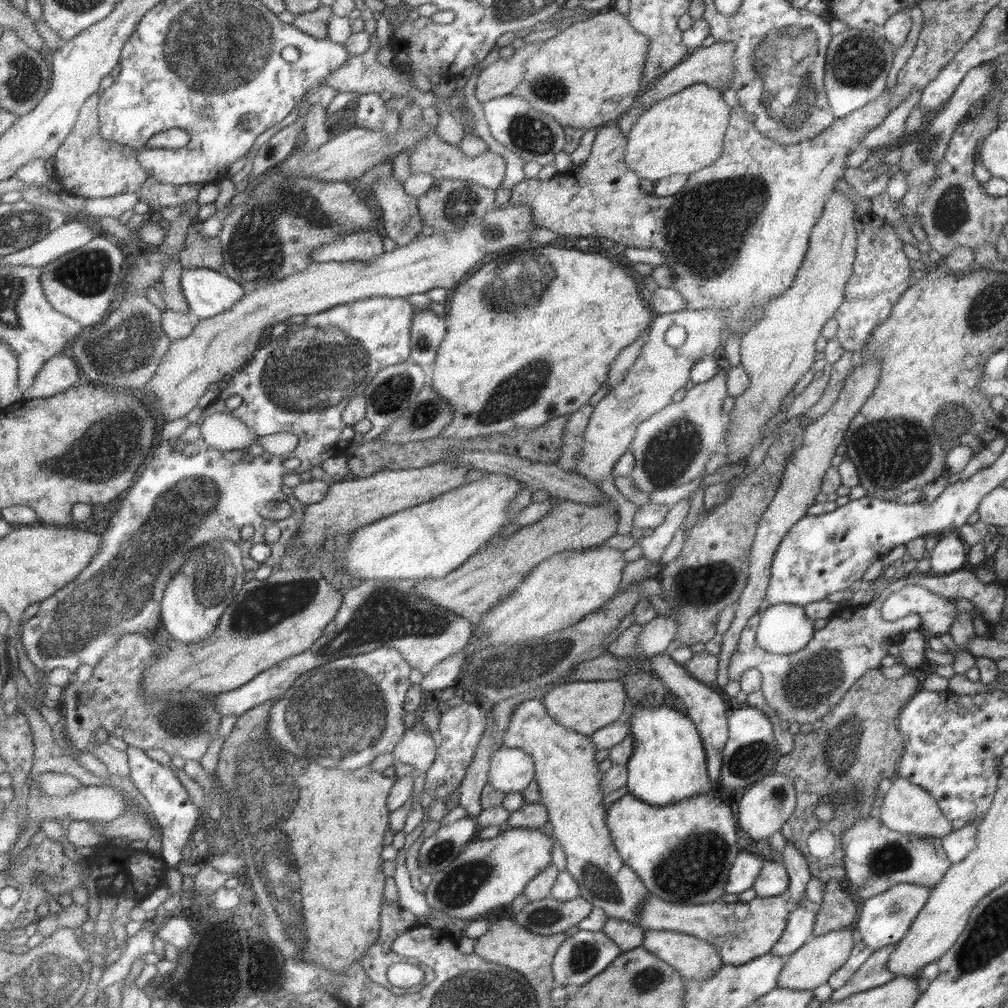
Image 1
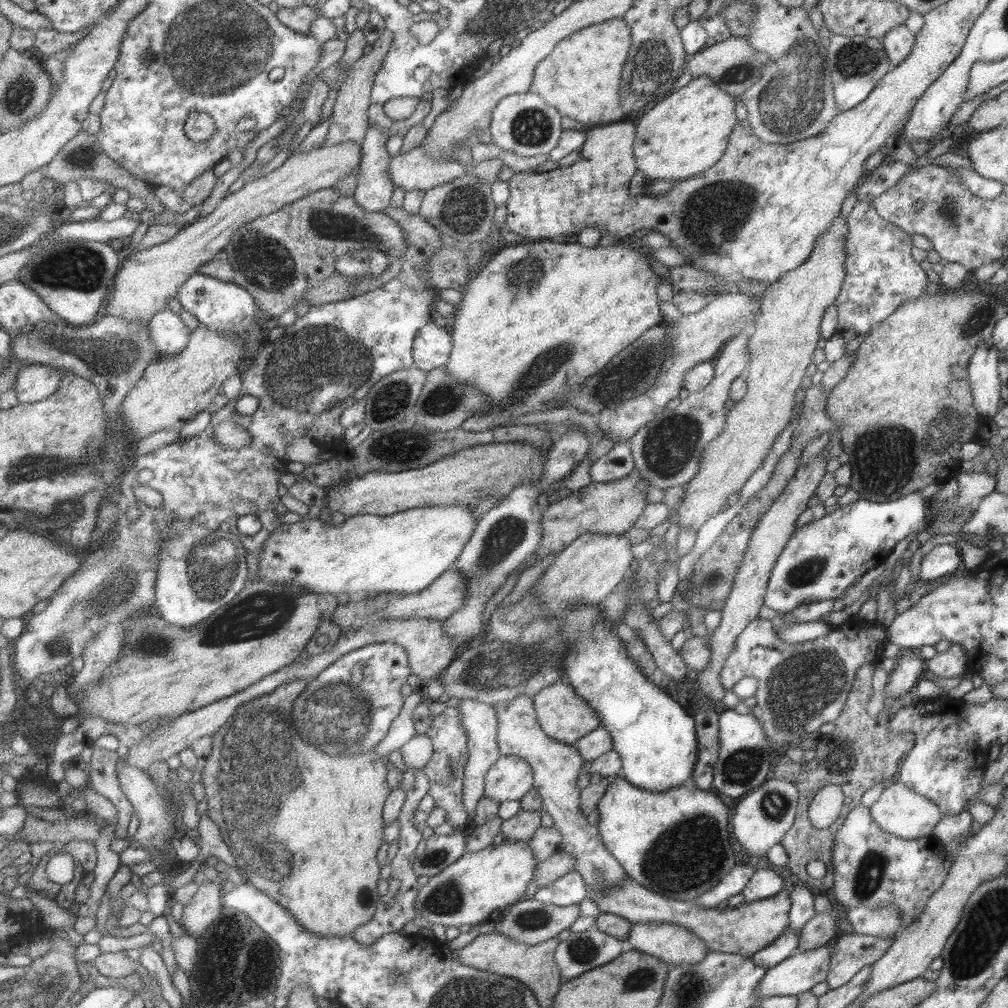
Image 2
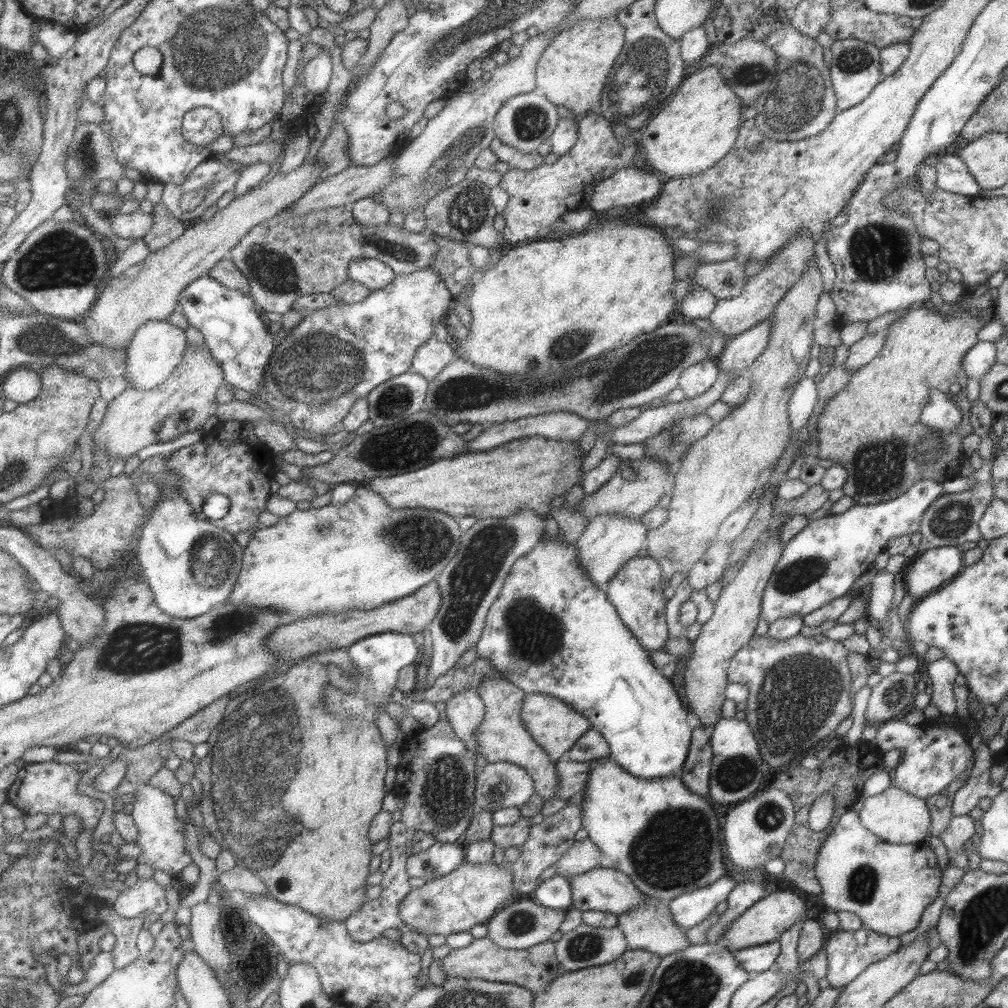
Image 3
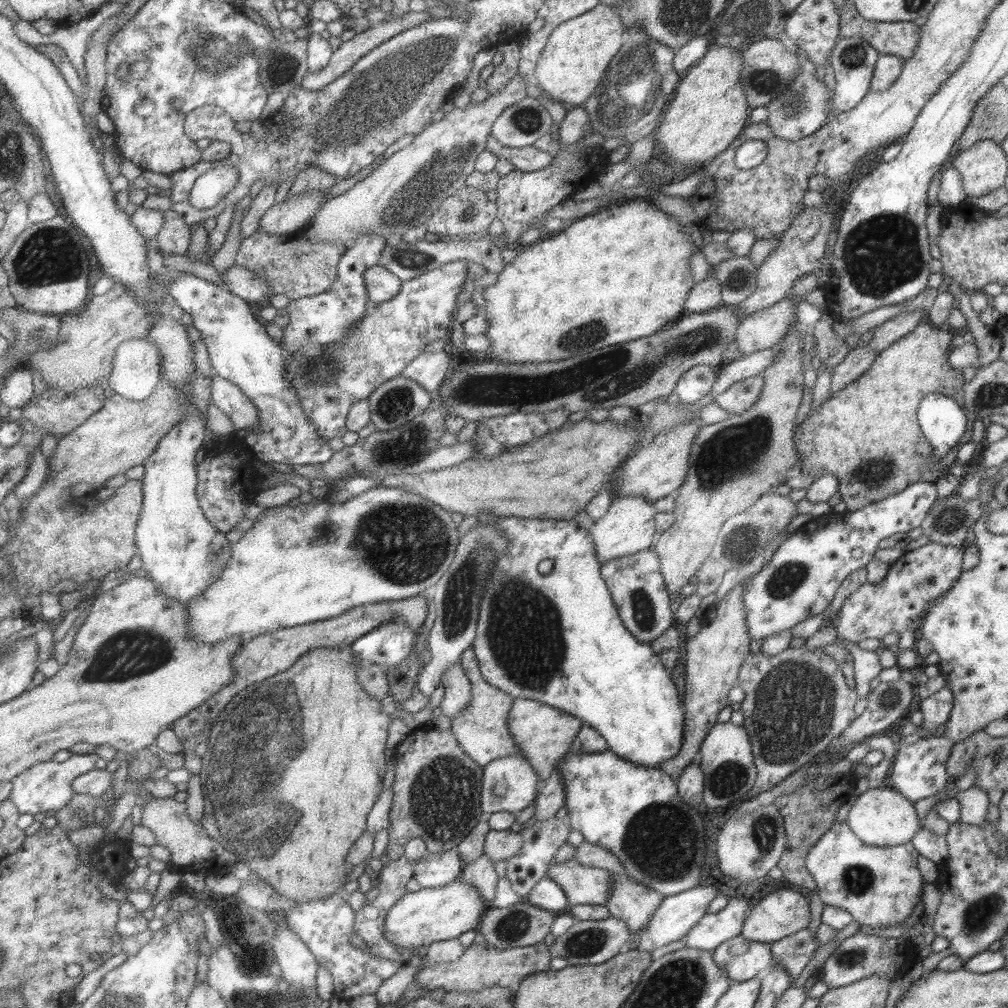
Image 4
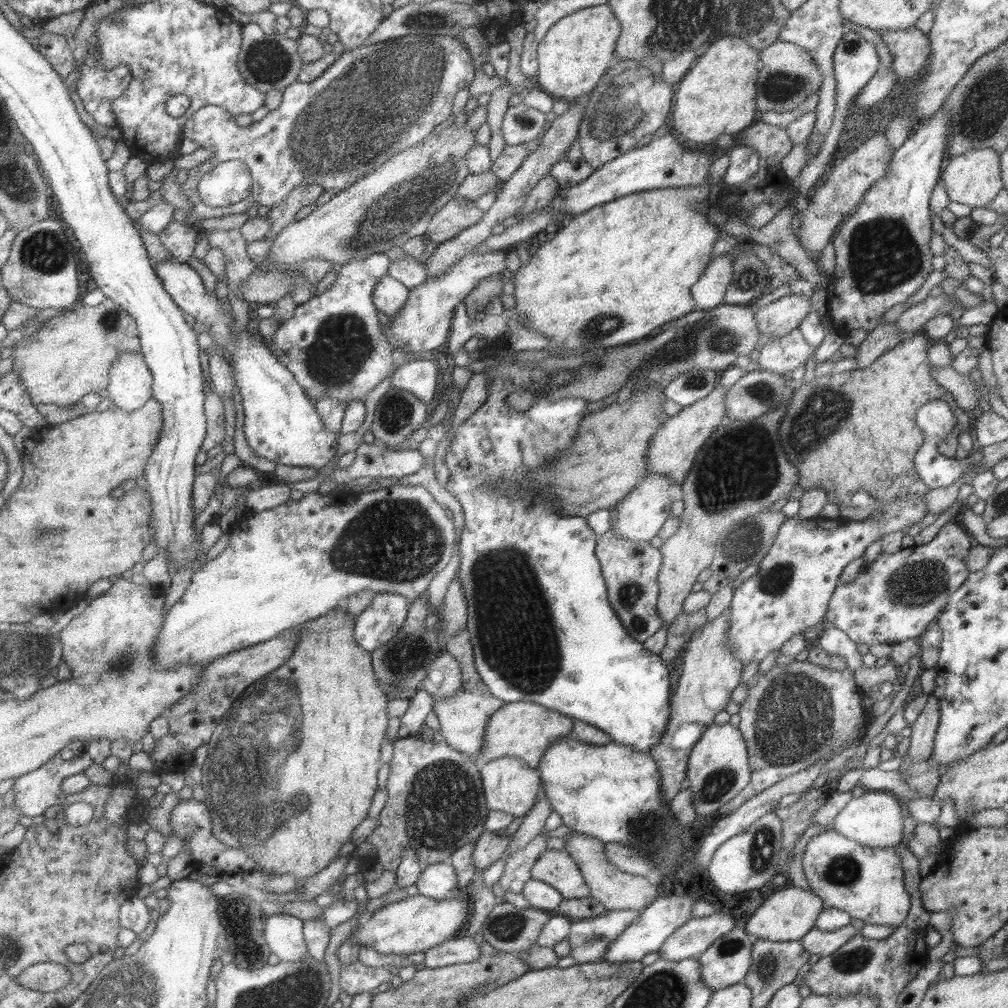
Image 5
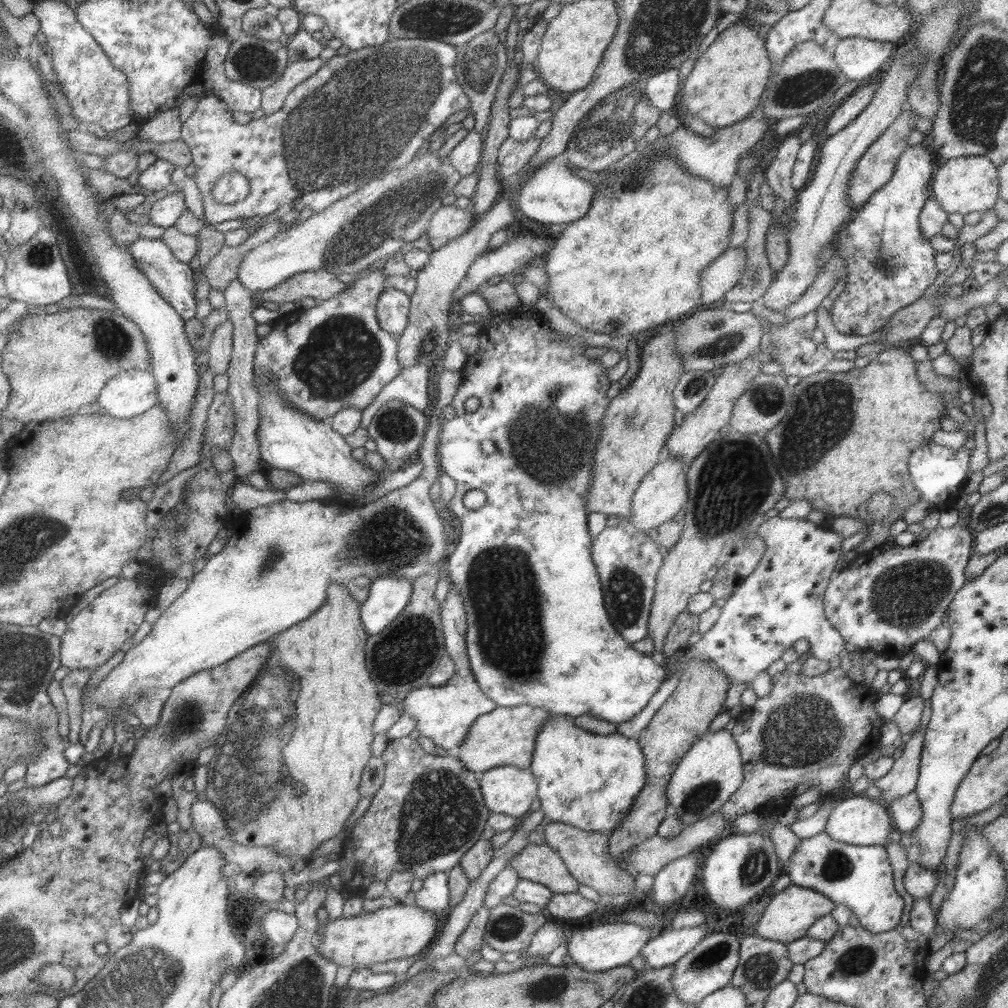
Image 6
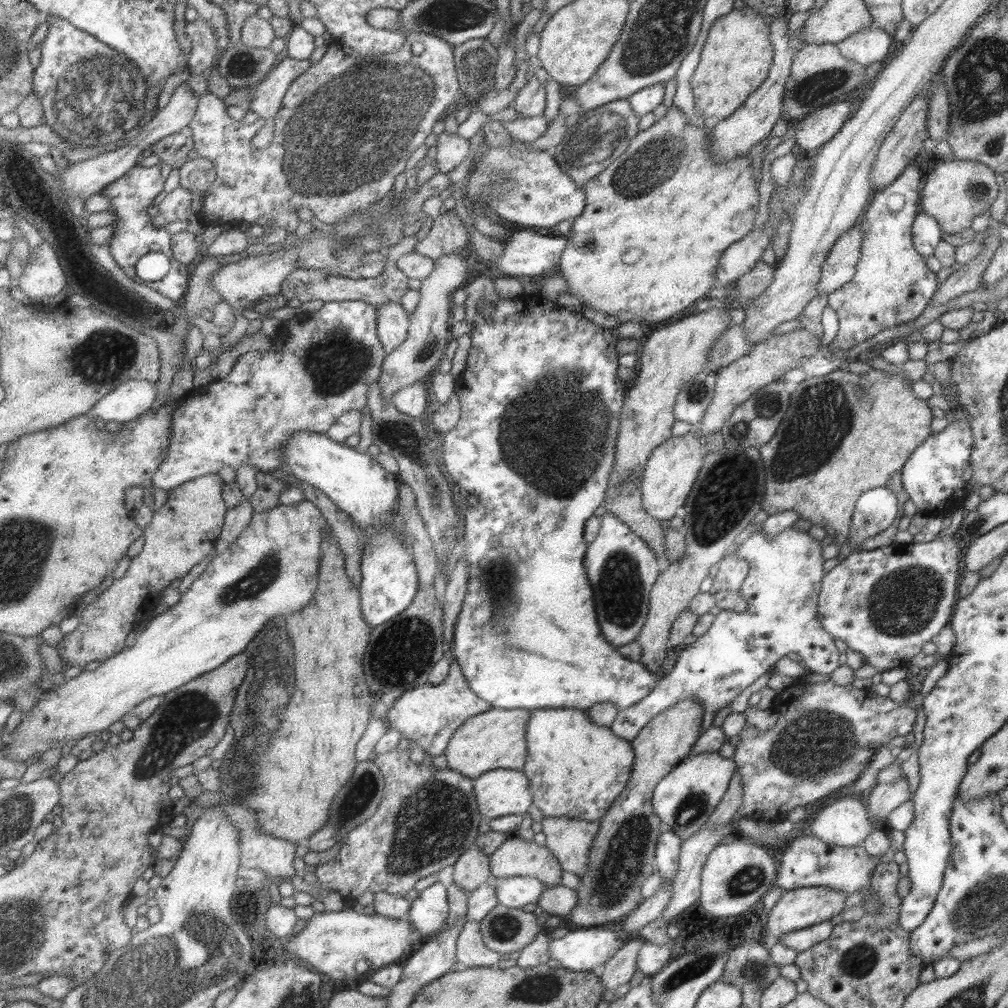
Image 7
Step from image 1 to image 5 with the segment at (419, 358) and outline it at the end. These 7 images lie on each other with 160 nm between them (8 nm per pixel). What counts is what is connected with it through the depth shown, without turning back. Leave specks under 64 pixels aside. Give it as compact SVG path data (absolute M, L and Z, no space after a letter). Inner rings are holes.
M414 359L397 365L390 378L393 388L413 394L421 403L429 403L435 394L437 366L429 359Z

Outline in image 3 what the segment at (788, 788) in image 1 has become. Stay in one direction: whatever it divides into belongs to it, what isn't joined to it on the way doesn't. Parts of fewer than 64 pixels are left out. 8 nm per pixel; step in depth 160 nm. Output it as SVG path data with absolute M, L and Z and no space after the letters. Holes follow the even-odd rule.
M769 787L757 796L754 794L725 812L721 822L722 842L727 850L727 858L733 866L751 870L761 868L771 859L780 855L788 832L794 823L794 808L790 796L777 788Z

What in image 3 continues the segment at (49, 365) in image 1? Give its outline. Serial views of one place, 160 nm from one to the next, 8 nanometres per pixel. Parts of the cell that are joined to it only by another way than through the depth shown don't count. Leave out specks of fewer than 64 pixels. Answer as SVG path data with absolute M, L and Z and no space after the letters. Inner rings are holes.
M19 368L5 377L1 384L3 396L10 401L19 404L29 403L35 400L43 390L43 378L41 370Z

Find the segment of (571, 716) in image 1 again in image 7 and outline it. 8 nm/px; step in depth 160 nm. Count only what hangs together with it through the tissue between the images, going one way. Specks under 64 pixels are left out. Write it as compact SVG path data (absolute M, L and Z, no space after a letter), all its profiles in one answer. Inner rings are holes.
M491 707L485 712L465 719L449 738L445 755L446 767L471 779L482 772L506 768L521 770L526 757L525 725L526 709L502 709Z

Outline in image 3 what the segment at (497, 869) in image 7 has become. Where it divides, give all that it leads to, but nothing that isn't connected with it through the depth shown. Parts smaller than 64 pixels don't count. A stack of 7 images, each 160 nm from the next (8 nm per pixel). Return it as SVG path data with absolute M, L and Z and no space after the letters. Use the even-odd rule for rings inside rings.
M593 868L583 874L567 878L569 889L571 889L571 908L579 909L582 912L591 910L599 912L609 912L615 916L625 912L631 912L637 908L641 902L647 900L647 896L637 891L631 880L613 868Z

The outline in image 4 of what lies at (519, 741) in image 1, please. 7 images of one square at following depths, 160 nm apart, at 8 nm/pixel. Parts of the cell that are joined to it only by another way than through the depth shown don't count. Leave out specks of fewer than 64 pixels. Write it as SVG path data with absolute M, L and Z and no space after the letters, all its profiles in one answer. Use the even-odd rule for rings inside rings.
M471 646L467 647L460 657L458 664L470 682L470 699L466 707L461 709L457 716L450 718L449 729L453 733L457 744L480 767L484 767L493 759L504 756L523 757L522 752L514 745L506 725L506 716L514 698L483 680Z

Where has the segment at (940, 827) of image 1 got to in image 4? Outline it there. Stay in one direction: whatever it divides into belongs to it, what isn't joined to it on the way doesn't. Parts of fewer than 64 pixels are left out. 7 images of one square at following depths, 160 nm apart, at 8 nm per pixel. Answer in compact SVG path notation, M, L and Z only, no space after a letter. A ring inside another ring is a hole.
M888 785L867 789L857 796L844 822L863 844L887 848L910 842L911 837L921 828L913 803Z

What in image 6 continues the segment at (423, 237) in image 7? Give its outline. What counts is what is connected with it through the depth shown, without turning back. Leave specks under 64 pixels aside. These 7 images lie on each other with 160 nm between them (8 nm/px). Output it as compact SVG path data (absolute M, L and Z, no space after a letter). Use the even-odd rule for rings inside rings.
M440 206L434 212L433 218L431 218L424 231L431 250L437 250L446 242L461 236L473 225L473 222L473 212L470 207Z

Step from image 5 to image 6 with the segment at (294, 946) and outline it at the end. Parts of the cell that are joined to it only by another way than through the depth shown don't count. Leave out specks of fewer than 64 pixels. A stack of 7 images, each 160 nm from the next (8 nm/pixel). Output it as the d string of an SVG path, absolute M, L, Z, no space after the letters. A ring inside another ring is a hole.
M270 910L263 919L263 929L266 936L275 944L287 946L299 931L300 920L296 914L283 910Z

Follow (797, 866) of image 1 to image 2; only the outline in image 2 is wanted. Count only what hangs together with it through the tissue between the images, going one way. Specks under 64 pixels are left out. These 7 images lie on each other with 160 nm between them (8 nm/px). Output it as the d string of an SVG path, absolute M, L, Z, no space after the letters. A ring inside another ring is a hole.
M792 884L787 894L789 895L789 900L791 900L788 912L788 929L791 929L795 935L799 935L807 920L817 914L813 910L815 891L805 885L801 887L798 884Z

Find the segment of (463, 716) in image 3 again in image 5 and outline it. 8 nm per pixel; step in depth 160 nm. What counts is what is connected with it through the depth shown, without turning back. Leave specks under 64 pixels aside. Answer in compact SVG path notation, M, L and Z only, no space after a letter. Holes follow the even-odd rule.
M441 652L433 661L420 688L433 697L446 697L453 694L460 685L460 667L447 652Z

